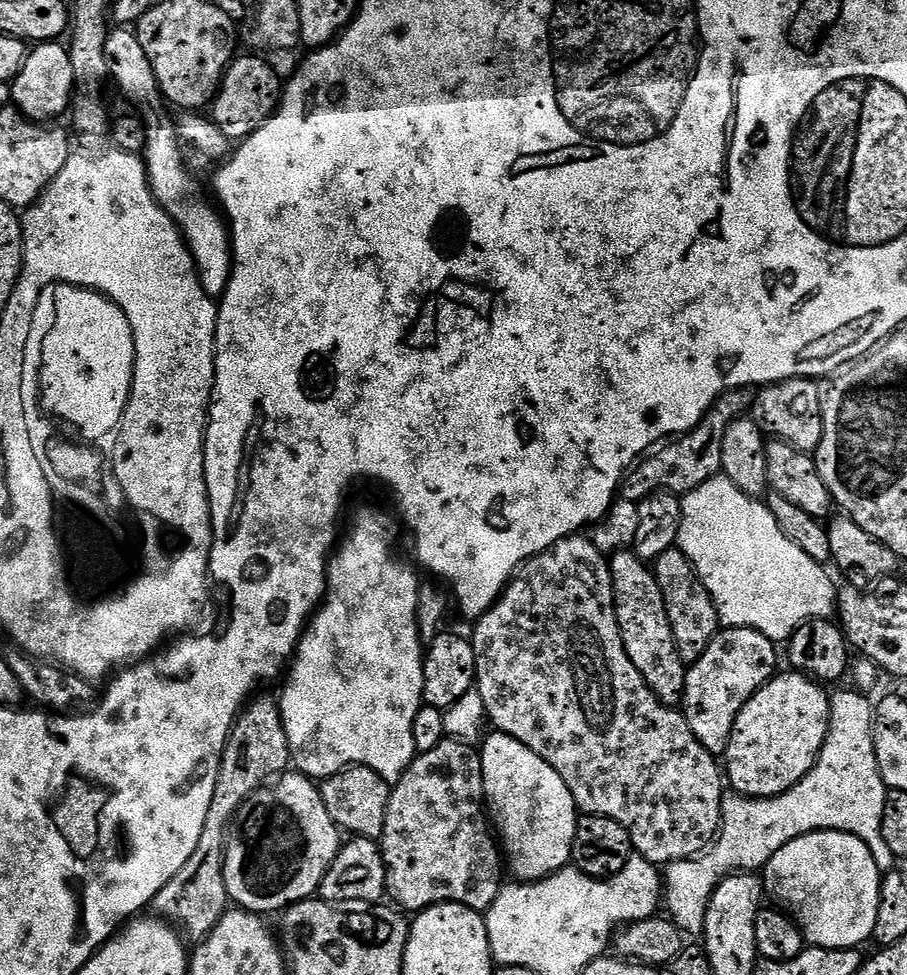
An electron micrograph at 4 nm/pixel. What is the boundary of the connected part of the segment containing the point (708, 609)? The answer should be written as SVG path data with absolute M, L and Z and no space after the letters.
M679 547L666 550L666 554L657 558L654 571L662 590L662 598L666 602L666 614L670 618L670 630L674 634L676 649L685 665L691 666L695 660L702 658L702 654L706 654L706 646L710 646L716 633L721 631L718 610L706 586L702 586L690 558L686 558L686 554Z

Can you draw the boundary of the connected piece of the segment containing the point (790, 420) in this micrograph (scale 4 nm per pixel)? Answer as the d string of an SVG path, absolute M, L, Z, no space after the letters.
M797 378L761 387L750 408L751 419L764 431L765 437L786 442L799 452L815 453L822 442L824 426L822 388L816 384L819 383L812 378Z

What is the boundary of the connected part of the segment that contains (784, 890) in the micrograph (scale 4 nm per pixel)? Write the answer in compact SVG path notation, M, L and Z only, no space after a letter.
M811 832L802 838L794 838L794 842L786 842L786 846L782 846L782 850L778 850L778 854L774 854L774 858L770 858L770 862L762 870L762 883L765 893L777 900L773 901L796 921L800 931L804 934L805 941L817 948L859 949L861 947L860 944L869 943L872 940L874 922L878 922L878 898L880 897L881 879L880 867L874 862L874 854L870 854L866 842L854 838L854 834L846 834L845 832Z

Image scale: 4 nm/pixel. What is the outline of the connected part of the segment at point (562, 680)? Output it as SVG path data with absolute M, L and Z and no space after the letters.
M577 534L567 536L552 548L542 554L530 558L521 566L508 587L496 601L495 607L485 616L475 621L476 629L470 632L470 639L474 646L474 662L476 663L475 691L482 694L484 715L490 721L491 727L497 732L505 732L510 738L522 742L538 758L550 762L558 774L562 774L562 782L570 786L570 794L574 794L577 809L586 816L608 816L616 820L630 834L635 855L646 858L657 866L667 866L679 860L690 860L699 856L711 845L720 831L720 815L722 802L726 795L726 780L722 775L722 768L718 765L717 757L713 756L694 738L694 730L690 730L688 719L683 711L663 704L646 686L642 674L630 662L626 654L626 646L622 642L622 634L616 617L616 599L612 589L612 570L605 553L599 552L593 546L587 535Z

